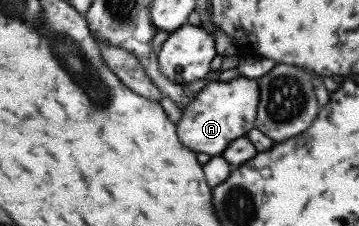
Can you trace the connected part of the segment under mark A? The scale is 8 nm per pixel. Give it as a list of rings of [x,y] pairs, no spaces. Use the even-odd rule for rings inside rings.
[[[238,75],[226,82],[211,82],[197,94],[197,99],[182,110],[178,122],[178,134],[182,142],[197,153],[206,153],[211,158],[222,156],[230,143],[238,137],[247,136],[256,128],[261,97],[259,80]]]

